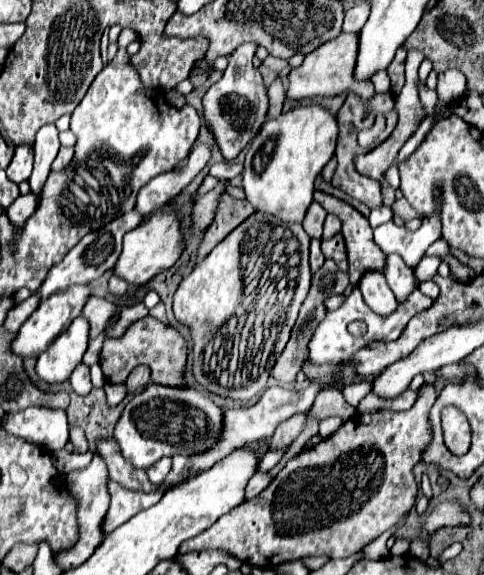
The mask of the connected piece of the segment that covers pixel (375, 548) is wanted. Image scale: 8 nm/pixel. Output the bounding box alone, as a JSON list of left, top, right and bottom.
[362,533,388,559]

